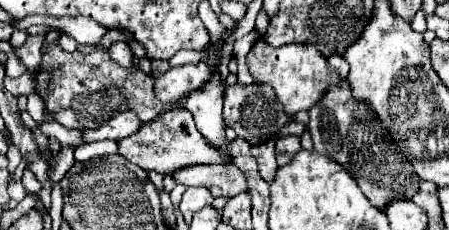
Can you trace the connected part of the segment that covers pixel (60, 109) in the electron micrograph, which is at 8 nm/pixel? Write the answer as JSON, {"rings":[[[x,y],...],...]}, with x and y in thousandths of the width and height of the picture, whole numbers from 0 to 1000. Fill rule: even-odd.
{"rings":[[[116,187],[94,222],[94,274],[80,317],[85,404],[94,413],[102,465],[120,491],[125,526],[151,561],[218,561],[227,535],[245,526],[249,500],[276,483],[276,465],[298,474],[316,535],[343,526],[352,491],[361,491],[361,448],[343,413],[343,326],[321,317],[312,300],[276,309],[258,274],[249,274],[241,222],[214,222],[200,239],[151,230]]]}

